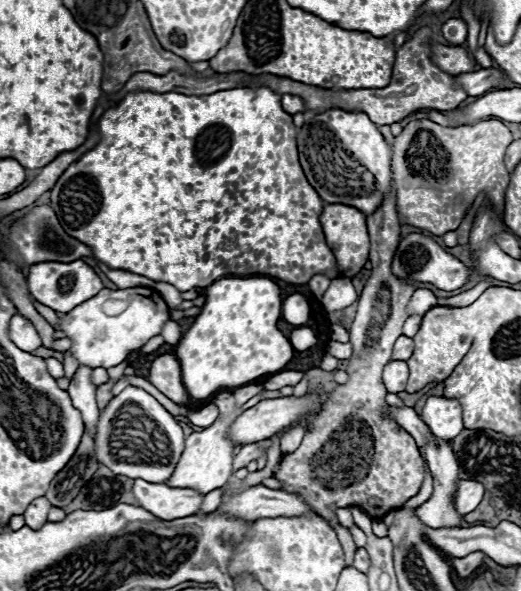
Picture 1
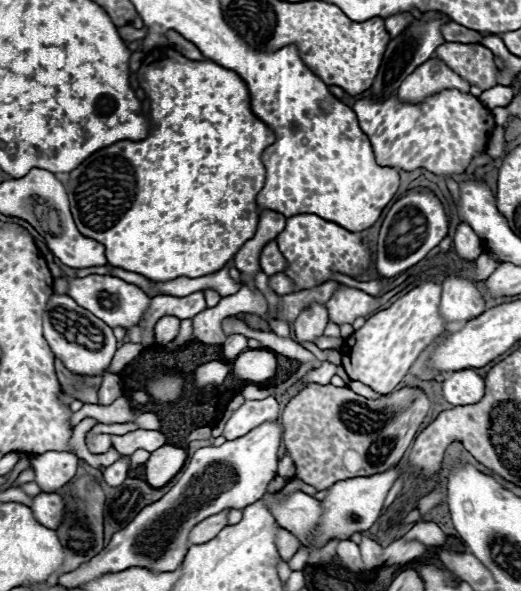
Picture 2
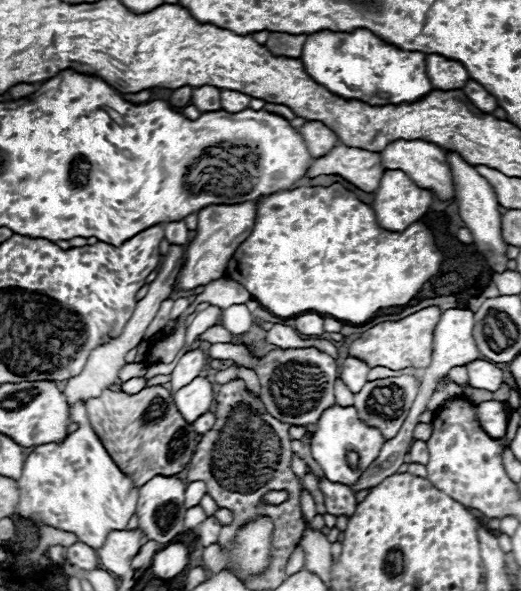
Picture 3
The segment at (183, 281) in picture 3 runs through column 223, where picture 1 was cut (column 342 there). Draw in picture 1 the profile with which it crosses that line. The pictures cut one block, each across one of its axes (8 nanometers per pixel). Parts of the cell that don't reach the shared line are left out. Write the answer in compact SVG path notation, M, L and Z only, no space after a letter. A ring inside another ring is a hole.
M326 204L322 214L320 214L320 224L322 224L328 246L330 248L334 246L332 252L334 252L334 258L336 258L336 268L340 270L338 276L352 278L354 274L358 274L368 260L368 248L370 248L368 230L366 230L366 216L352 206Z

